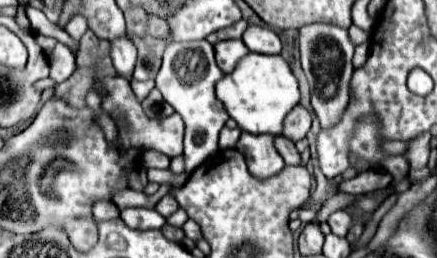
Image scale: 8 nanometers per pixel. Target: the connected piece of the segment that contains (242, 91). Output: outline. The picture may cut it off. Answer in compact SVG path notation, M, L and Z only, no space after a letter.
M265 54L243 56L235 70L215 84L215 94L239 128L251 134L281 134L283 118L299 104L299 86L289 64L281 56Z

